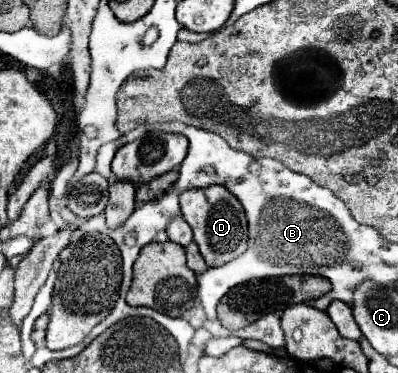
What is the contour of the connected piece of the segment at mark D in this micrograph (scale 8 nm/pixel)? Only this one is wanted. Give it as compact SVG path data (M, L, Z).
M212 184L206 188L192 188L180 194L180 208L184 220L194 230L194 240L200 248L208 266L222 266L246 250L248 240L248 222L244 208L236 196L232 196L224 186Z

